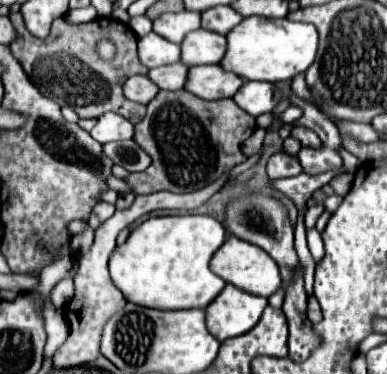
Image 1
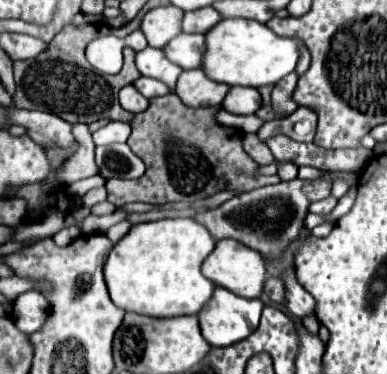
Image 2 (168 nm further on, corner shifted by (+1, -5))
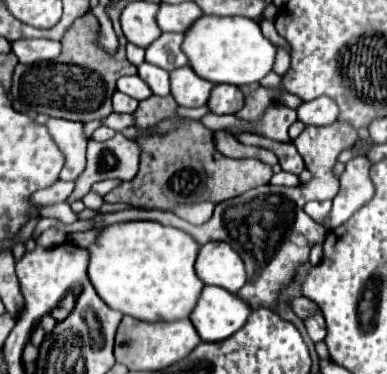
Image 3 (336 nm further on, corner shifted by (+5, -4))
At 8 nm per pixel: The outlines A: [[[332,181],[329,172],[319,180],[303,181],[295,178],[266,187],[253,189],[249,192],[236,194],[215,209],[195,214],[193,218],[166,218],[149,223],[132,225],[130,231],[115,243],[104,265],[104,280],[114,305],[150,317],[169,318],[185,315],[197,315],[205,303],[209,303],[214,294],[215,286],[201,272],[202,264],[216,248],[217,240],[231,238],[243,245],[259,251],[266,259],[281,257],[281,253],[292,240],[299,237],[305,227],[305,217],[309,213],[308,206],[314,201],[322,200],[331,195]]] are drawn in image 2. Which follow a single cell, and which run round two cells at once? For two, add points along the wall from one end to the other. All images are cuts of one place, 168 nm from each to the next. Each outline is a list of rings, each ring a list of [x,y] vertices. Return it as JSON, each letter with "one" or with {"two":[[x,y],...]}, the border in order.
{"A":{"two":[[192,218],[200,222],[216,240]]}}

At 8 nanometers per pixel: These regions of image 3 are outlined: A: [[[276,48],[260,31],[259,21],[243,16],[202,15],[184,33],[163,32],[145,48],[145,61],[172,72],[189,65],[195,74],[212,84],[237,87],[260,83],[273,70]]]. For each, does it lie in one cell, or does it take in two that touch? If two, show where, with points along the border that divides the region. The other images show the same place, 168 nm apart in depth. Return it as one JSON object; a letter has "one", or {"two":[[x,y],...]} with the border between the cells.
{"A":{"two":[[183,33],[180,48],[188,64]]}}

